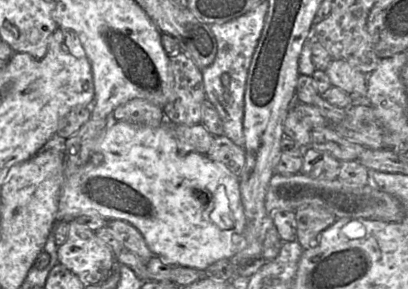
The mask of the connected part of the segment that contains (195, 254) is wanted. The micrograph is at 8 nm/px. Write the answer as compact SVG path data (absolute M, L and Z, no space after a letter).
M167 121L158 127L145 126L145 125L129 123L129 122L116 122L114 125L107 128L103 132L103 134L98 138L98 140L96 141L96 144L94 146L94 153L101 153L102 154L103 159L102 159L102 162L100 164L92 164L89 161L87 164L79 167L75 172L73 172L69 176L65 176L65 165L64 165L64 183L62 186L60 200L59 200L59 215L64 220L71 221L71 220L76 219L78 216L84 214L85 212L95 212L95 213L99 214L100 216L106 218L107 220L119 219L119 220L126 221L126 222L130 223L132 226L134 226L143 235L149 249L151 250L151 252L155 256L160 257L162 260L166 261L167 263L169 263L171 265L190 267L190 268L194 268L194 269L197 269L200 271L205 271L211 264L213 264L221 259L231 259L232 257L234 257L238 253L239 241L240 241L241 237L243 236L243 232L244 232L245 226L246 226L246 217L245 217L244 207L243 207L242 199L241 199L239 177L235 176L222 163L212 161L206 155L202 155L202 154L192 152L189 150L184 150L182 145L178 142L175 135L173 134L173 126L171 124L169 124Z

